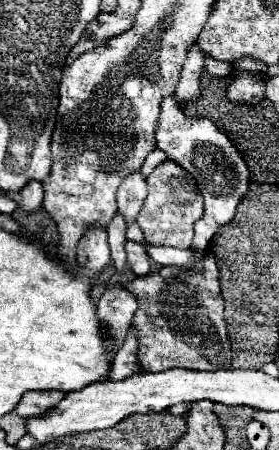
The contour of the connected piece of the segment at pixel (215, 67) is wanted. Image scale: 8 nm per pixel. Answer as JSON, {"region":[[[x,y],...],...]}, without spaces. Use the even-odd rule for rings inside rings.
{"region":[[[207,57],[205,59],[205,71],[209,71],[209,73],[213,73],[213,75],[227,75],[227,73],[231,73],[231,69],[233,69],[233,65],[231,63],[223,63],[223,61],[217,61],[217,59],[213,59],[213,57]]]}

